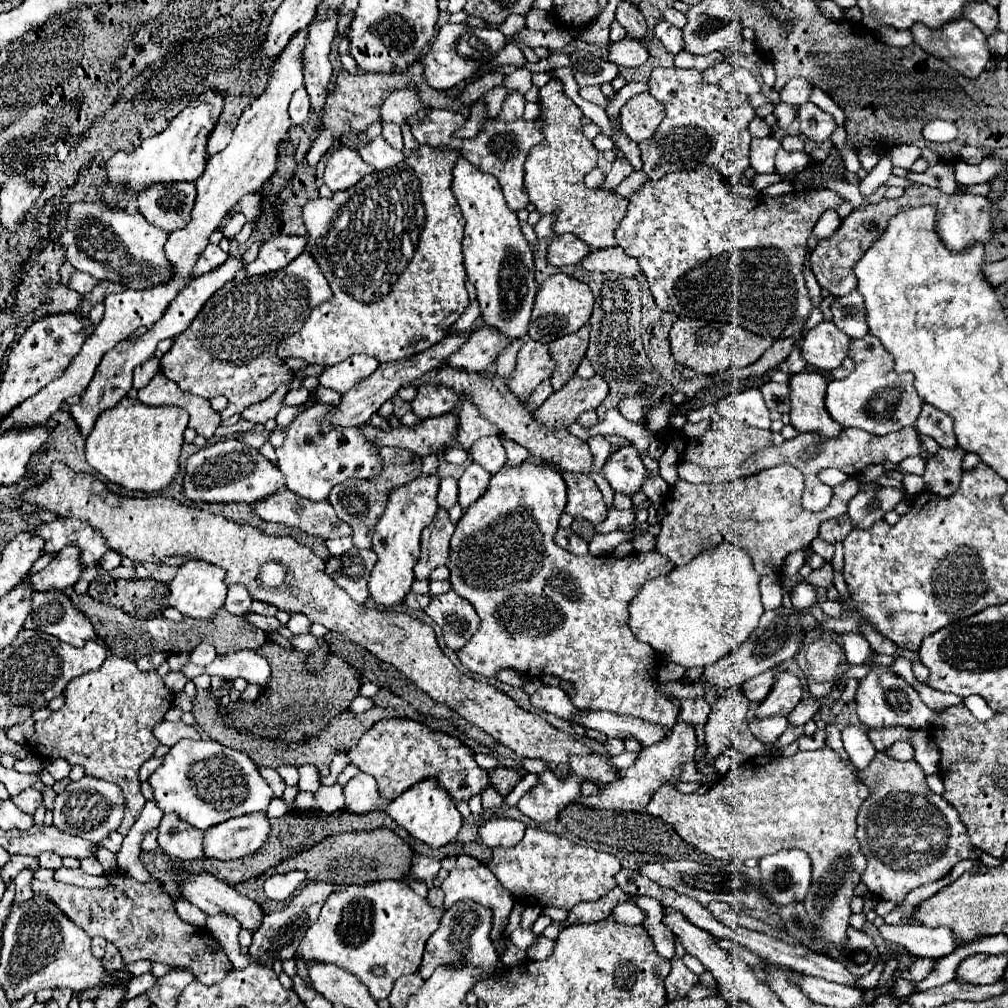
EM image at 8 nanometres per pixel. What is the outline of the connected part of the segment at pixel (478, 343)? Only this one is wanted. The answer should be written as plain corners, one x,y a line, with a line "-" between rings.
482,325
466,337
466,343
454,351
444,363
456,367
460,371
482,373
492,369
500,351
506,347
506,337
498,335
498,331
490,331
490,327

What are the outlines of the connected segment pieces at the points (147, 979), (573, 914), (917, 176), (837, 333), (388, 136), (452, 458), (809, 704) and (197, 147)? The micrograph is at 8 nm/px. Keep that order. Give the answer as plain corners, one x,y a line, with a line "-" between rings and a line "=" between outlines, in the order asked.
150,972
138,977
134,977
127,984
126,995
121,1001
121,1003
118,1005
118,1007
120,1007
123,1002
126,1002
142,993
145,993
148,989
150,989
150,987
154,986
154,983
156,983
156,979
157,978
=
612,889
610,895
604,895
604,899
596,899
596,901
588,901
588,903
580,903
578,907
574,907
568,915
568,923
572,925
578,925
578,923
592,923
592,921
600,921
600,919
606,919
612,911
614,905
618,903
624,903
626,897
630,897
628,893
624,891
618,891
=
944,161
930,165
924,173
908,171
906,179
920,183
920,185
928,185
928,187
938,187
942,193
954,193
954,189
958,187
954,175
954,166
=
822,321
806,331
802,343
802,359
820,371
832,371
842,365
850,337
834,323
=
384,123
382,129
382,137
398,151
404,151
404,143
402,143
402,135
400,135
400,127
394,123
=
446,447
446,451
444,451
444,459
448,461
448,463
454,463
454,465
462,465
462,463
466,463
468,461
468,453
466,451
462,451
460,447
=
804,699
804,701
800,701
800,703
794,707
794,711
788,715
788,723
790,723
790,725
804,725
806,721
810,721
810,719
816,717
818,709
820,709
820,703
818,703
818,701
814,701
814,699
=
216,87
204,89
198,97
194,97
194,101
188,107
184,107
168,123
168,127
162,133
144,139
142,145
134,153
116,153
106,165
110,183
112,185
126,183
126,187
136,193
136,191
146,189
150,183
196,181
206,167
208,135
212,133
222,113
222,107
224,107
224,93
218,91

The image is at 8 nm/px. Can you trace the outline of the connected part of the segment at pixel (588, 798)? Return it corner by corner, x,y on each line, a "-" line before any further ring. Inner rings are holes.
676,723
674,735
670,735
670,739
666,739
666,743
656,743
652,747
642,749
632,767
618,771
616,781
600,783
598,791
594,795
580,795
574,801
574,805
582,805
586,809
604,809
604,811
644,811
646,805
650,803
654,791
658,791
660,785
717,781
718,773
704,775
694,767
694,751
696,751
694,727
686,727
682,723

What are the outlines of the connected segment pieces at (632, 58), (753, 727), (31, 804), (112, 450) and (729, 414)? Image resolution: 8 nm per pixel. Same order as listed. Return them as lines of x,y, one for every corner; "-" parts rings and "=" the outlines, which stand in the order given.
624,37
618,43
612,43
608,49
608,61
616,63
618,67
640,67
650,57
648,49
642,41
=
774,715
774,717
766,717
766,719
758,719
758,717
752,717
748,721
748,727
752,731
752,735
762,741
762,743
772,743
776,741
788,727
786,723
786,717
780,717
780,715
=
28,787
28,789
24,789
20,795
12,797
12,801
14,801
24,813
34,815
34,811
42,805
42,793
36,791
36,789
32,789
32,787
=
124,397
116,407
106,409
96,419
86,439
86,459
92,469
102,473
110,483
124,489
154,493
164,489
178,471
178,457
184,443
188,415
180,407
150,407
138,399
=
746,389
742,393
724,397
716,405
716,413
724,419
742,421
758,429
770,429
770,411
762,399
760,389

